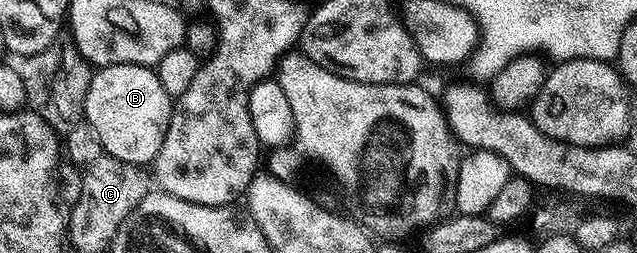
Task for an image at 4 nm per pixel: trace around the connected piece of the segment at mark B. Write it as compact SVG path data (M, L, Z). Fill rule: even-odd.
M111 64L92 73L92 81L86 90L84 120L94 128L107 155L122 162L148 166L155 161L158 150L162 150L162 138L166 138L173 103L173 97L162 90L162 82L158 82L151 67L143 64Z

